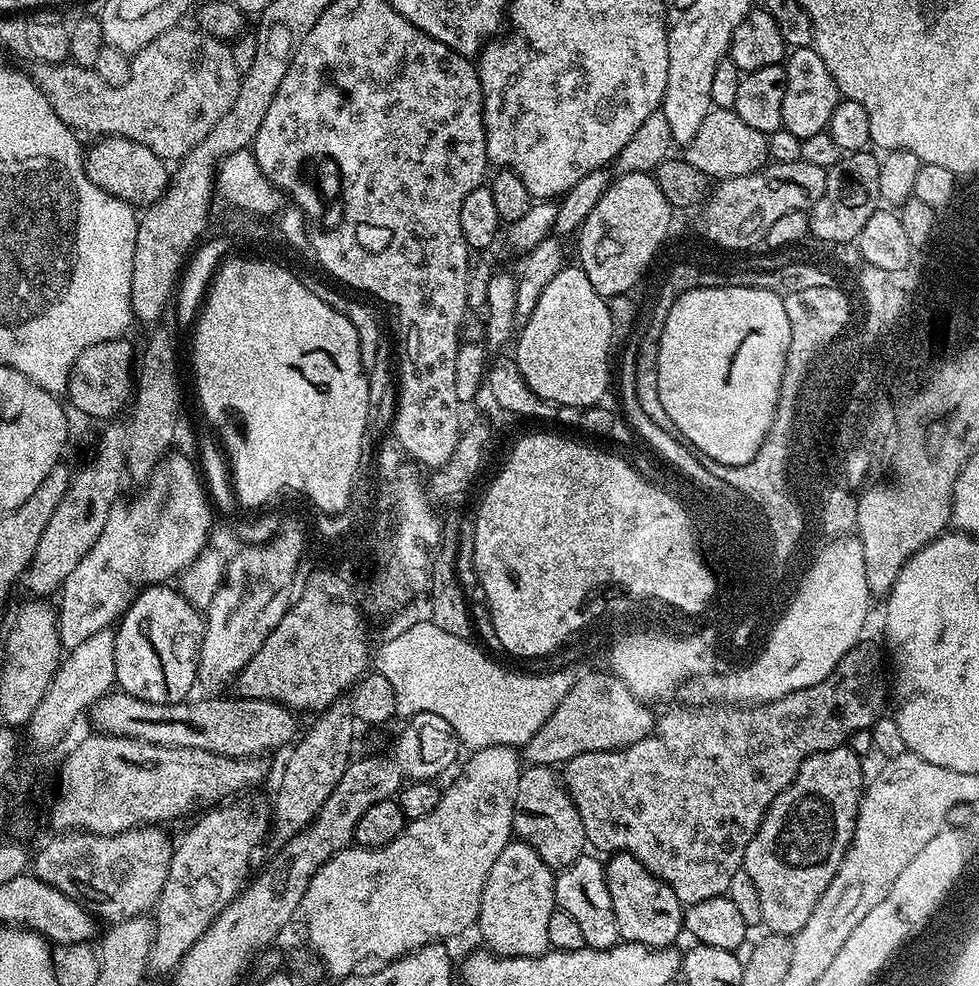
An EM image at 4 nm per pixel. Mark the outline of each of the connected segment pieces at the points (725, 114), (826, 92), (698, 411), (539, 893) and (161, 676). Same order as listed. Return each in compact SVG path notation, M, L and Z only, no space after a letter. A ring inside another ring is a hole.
M713 108L702 121L702 130L696 137L683 145L682 158L694 166L694 170L702 170L713 181L738 178L740 175L750 175L761 171L769 163L768 140L765 133L753 130L738 118L738 114L730 108Z
M813 47L794 48L787 53L783 65L786 70L786 94L782 98L783 131L796 136L797 141L825 131L830 114L834 114L842 99L830 70L826 70L826 62L822 62Z
M726 286L725 288L695 288L677 296L674 306L670 306L670 314L666 314L666 322L662 324L662 338L658 346L656 361L658 362L658 397L662 398L663 409L681 431L683 439L697 453L709 456L709 461L725 464L727 467L738 467L750 462L757 454L771 428L775 416L775 408L780 400L779 390L783 384L784 368L787 365L788 347L790 346L790 318L788 305L778 294L761 288L746 286Z
M513 839L498 854L494 866L490 866L490 874L484 883L482 890L482 902L480 903L480 919L478 929L485 945L497 956L541 956L549 951L548 935L546 930L550 927L550 914L557 911L556 907L556 882L553 869L538 858L538 854L523 840Z
M161 582L137 591L115 629L114 666L119 691L146 702L182 704L197 687L205 617L175 587Z

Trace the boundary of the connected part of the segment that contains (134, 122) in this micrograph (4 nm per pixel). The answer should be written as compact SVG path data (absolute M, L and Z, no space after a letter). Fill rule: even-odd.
M177 26L166 30L166 34L162 34L158 38L154 38L154 42L150 42L150 46L142 46L142 50L138 50L132 57L132 73L130 78L123 86L106 86L106 82L102 82L102 78L98 78L98 74L93 68L83 68L71 62L62 64L42 64L35 65L34 79L36 85L40 87L41 94L46 98L46 102L50 102L50 106L54 110L54 114L58 114L58 118L62 118L62 122L66 127L71 128L77 134L89 132L92 138L105 138L120 136L122 139L130 139L134 142L141 143L147 149L152 150L154 154L165 162L179 162L183 160L184 155L190 150L194 150L194 146L198 146L198 142L202 142L202 138L206 138L206 134L210 134L210 130L214 130L214 126L222 115L226 114L234 104L240 89L241 73L237 70L234 63L233 52L231 47L222 40L215 40L212 36L208 36L205 32L197 30L195 27Z

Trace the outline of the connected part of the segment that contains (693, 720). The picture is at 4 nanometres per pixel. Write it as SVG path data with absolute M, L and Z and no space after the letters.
M861 642L856 644L850 649L847 654L842 657L838 662L838 666L835 670L829 674L822 682L818 682L814 686L806 686L806 690L794 690L794 694L786 694L786 698L778 698L777 700L771 700L765 704L750 704L747 706L692 706L696 708L676 708L673 712L668 712L664 717L662 715L655 721L655 728L652 731L651 736L642 738L640 742L636 742L633 745L626 746L625 748L618 749L613 752L590 752L578 754L574 758L570 758L568 763L563 765L562 779L565 788L567 788L570 798L574 802L574 806L580 811L580 817L582 818L582 826L584 827L584 838L589 845L592 844L597 848L597 853L604 852L603 854L615 854L618 852L628 852L634 858L638 858L638 862L642 862L642 866L646 866L646 870L650 870L657 878L662 881L663 884L668 884L670 890L674 890L674 894L678 894L680 903L687 906L689 904L697 904L698 902L706 902L706 898L714 898L715 896L725 895L730 886L730 878L734 878L734 874L738 874L742 871L744 866L744 855L746 854L746 846L750 846L750 842L754 838L754 834L758 830L758 826L762 822L762 818L766 814L766 810L774 802L774 798L778 798L778 794L782 794L782 790L786 790L786 786L790 786L792 779L798 774L798 770L802 766L802 762L808 756L814 754L823 753L831 748L838 748L847 745L848 739L853 736L858 730L869 730L872 727L872 723L879 718L885 711L884 708L884 664L886 668L886 660L880 657L880 652L872 644L867 642Z

